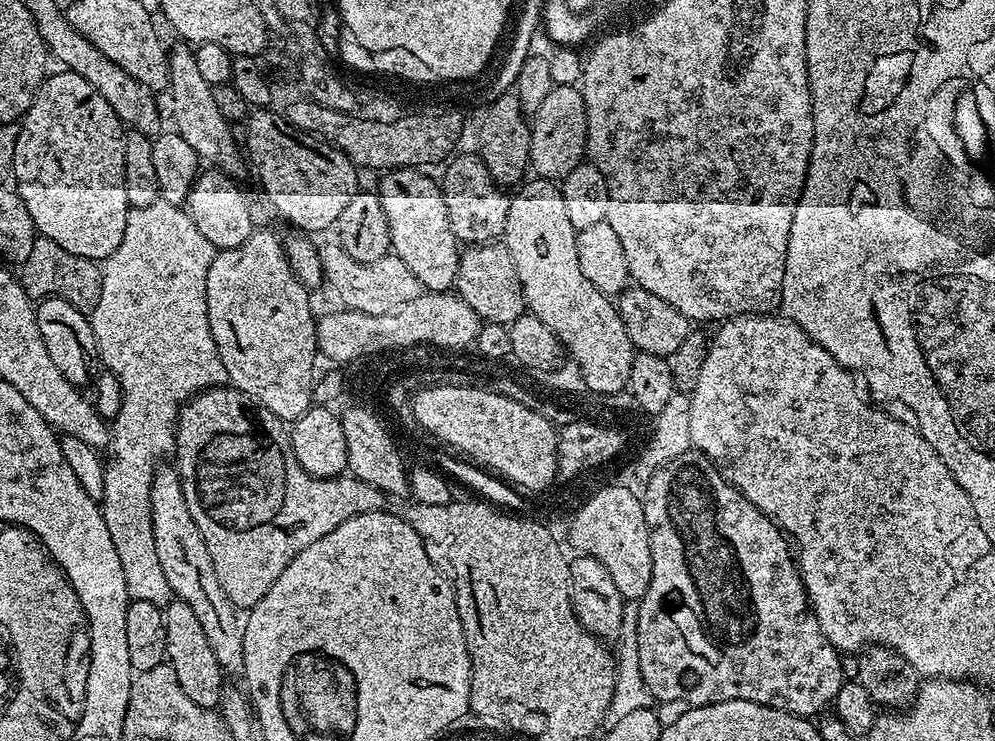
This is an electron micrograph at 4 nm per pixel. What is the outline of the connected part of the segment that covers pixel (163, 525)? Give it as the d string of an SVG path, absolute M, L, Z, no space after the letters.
M161 463L152 476L150 510L154 526L154 550L158 550L158 563L162 565L169 593L175 599L186 602L190 610L194 610L225 677L243 677L244 626L241 617L236 617L239 616L237 608L232 605L230 598L226 598L226 590L222 590L222 585L218 583L218 574L214 574L214 562L210 562L210 550L206 550L206 542L194 518L190 518L190 506L186 506L180 473L171 463Z

